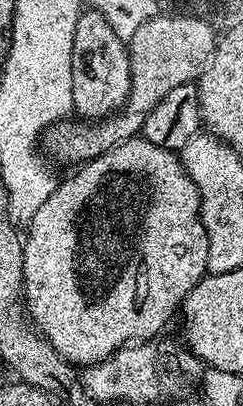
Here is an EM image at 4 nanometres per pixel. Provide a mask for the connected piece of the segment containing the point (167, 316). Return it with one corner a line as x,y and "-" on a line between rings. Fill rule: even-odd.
136,137
133,139
126,139
124,143
117,144
113,149
109,149
105,153
101,153
96,159
86,160
78,169
75,171
67,180
63,179
62,182
58,184
58,187
52,193
47,201
39,209
37,213
33,214
29,226
25,231
25,238
23,239
23,294
22,298
25,300
25,311
29,316
30,322
33,324
36,331
40,331
46,339
48,339
53,345
53,349
58,353
63,359
66,359
68,363
72,365
90,365
93,363
100,363
105,357
109,357
114,351
119,351
121,348
126,347
136,341
151,341
156,337
155,334
170,321
171,318
176,318
177,312
182,308
183,298
189,294
193,288
199,283
199,280
203,278
204,275
208,274
207,269
207,257
209,251
209,237
205,233
205,225
203,224
203,218
201,217
201,209
199,208
199,194
197,189
193,185
193,181
185,173
183,164
179,161
179,156
174,151
166,151
163,147
158,147
153,145
148,141
148,139
142,137

